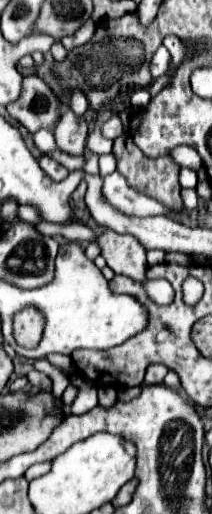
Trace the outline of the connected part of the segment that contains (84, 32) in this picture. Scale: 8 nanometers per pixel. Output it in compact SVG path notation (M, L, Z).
M88 19L88 21L84 21L84 23L80 25L80 29L78 29L74 35L62 37L60 41L62 41L62 45L64 45L68 51L72 51L74 47L80 47L80 45L88 43L88 39L92 39L92 29L94 29L94 27L96 27L96 23L94 23L92 19Z

